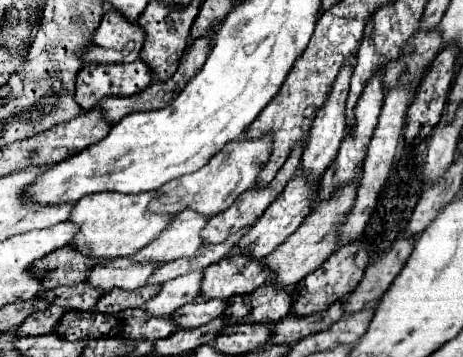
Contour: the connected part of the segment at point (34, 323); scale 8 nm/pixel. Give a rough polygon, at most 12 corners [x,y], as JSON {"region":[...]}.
{"region":[[64,307],[36,311],[18,327],[18,335],[46,335],[56,331]]}

